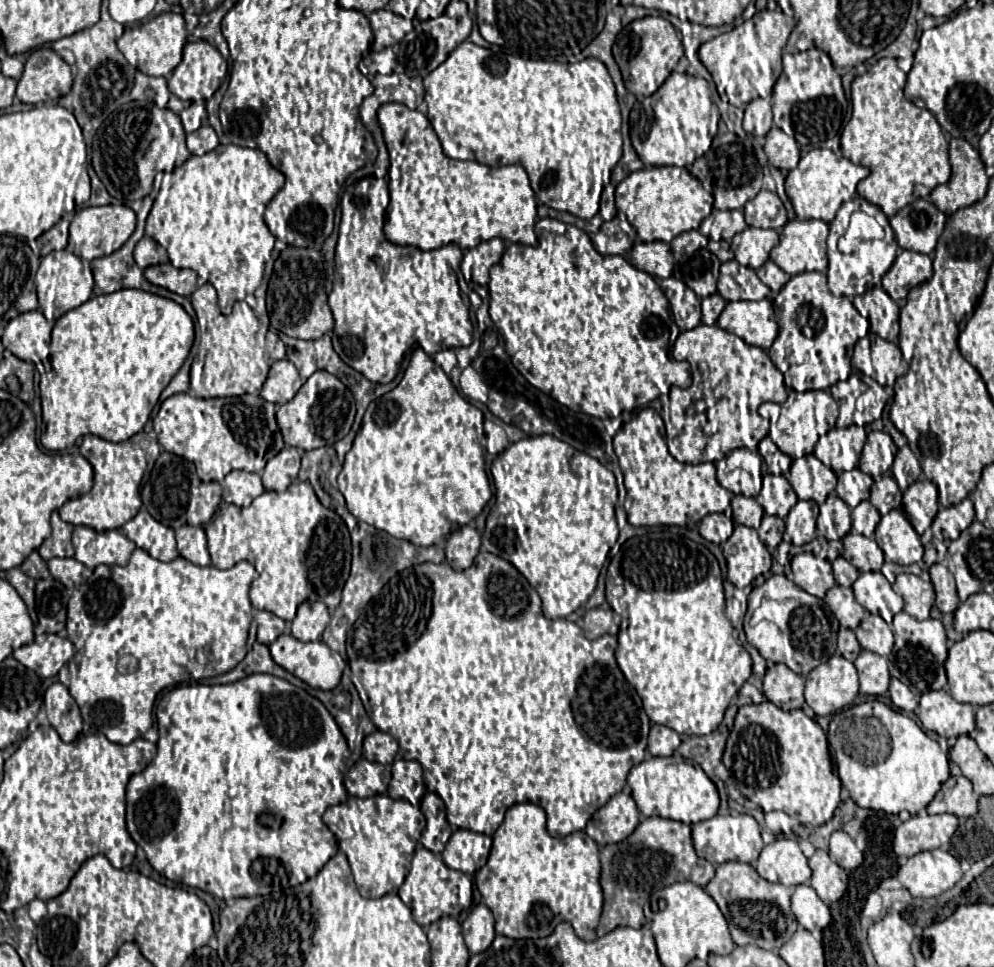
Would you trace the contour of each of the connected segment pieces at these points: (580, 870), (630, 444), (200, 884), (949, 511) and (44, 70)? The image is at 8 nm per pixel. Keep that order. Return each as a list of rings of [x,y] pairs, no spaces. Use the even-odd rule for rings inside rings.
[[[514,804],[500,828],[492,836],[492,850],[486,866],[482,866],[474,880],[476,886],[496,918],[496,932],[508,938],[544,938],[554,932],[560,922],[570,922],[578,938],[592,942],[600,920],[604,894],[600,888],[600,860],[598,844],[586,832],[574,832],[566,838],[554,838],[546,830],[546,814],[538,804]]]
[[[652,408],[640,410],[616,432],[614,452],[624,475],[628,498],[632,498],[630,510],[626,508],[632,526],[696,526],[706,514],[726,512],[730,508],[734,494],[718,484],[714,464],[680,464],[668,452],[664,422]]]
[[[252,674],[238,682],[220,686],[181,684],[160,698],[156,706],[156,718],[159,739],[154,760],[140,774],[134,774],[126,788],[126,826],[132,840],[144,848],[148,862],[158,874],[166,876],[172,882],[200,888],[224,900],[240,896],[268,896],[274,890],[292,888],[316,876],[318,870],[338,852],[338,842],[330,828],[322,822],[322,814],[328,806],[348,800],[340,767],[345,767],[346,760],[350,758],[350,750],[346,738],[342,738],[342,732],[338,730],[338,724],[334,722],[334,716],[310,692],[272,674]]]
[[[964,498],[962,502],[938,510],[934,518],[934,530],[940,528],[946,540],[956,540],[962,530],[966,530],[974,520],[974,504],[970,498]]]
[[[38,48],[24,64],[16,96],[26,104],[58,100],[72,90],[72,70],[52,48]]]

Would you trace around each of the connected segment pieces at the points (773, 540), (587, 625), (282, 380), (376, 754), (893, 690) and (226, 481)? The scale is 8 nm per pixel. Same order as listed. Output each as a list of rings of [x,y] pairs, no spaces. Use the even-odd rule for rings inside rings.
[[[774,516],[762,518],[762,526],[758,528],[758,536],[762,538],[762,542],[768,548],[776,548],[782,542],[782,534],[784,534],[784,520],[782,518],[774,518]]]
[[[592,608],[584,614],[584,632],[586,638],[594,640],[600,638],[604,634],[618,634],[618,624],[614,620],[614,612],[612,610],[602,610],[602,608]]]
[[[287,358],[274,361],[270,366],[270,374],[262,386],[260,396],[272,404],[286,404],[296,396],[302,386],[302,379],[296,366]]]
[[[376,730],[364,738],[364,756],[370,762],[392,764],[396,752],[398,752],[398,742],[386,732]]]
[[[898,678],[890,680],[890,700],[896,708],[912,712],[918,706],[918,696],[910,692],[910,688],[902,682],[898,682]]]
[[[232,470],[220,482],[220,486],[222,486],[224,502],[236,504],[236,506],[248,506],[256,496],[260,496],[264,492],[260,476],[242,472],[242,470]]]

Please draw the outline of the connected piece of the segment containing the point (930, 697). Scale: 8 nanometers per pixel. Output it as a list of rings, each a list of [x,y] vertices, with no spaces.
[[[930,690],[922,694],[916,714],[926,730],[932,730],[946,738],[972,734],[976,728],[974,708],[970,704],[956,702],[944,690]]]

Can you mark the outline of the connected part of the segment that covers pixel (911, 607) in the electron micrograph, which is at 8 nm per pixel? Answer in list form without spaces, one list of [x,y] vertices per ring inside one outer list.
[[[898,574],[894,590],[904,598],[904,610],[910,616],[918,620],[930,618],[930,608],[934,604],[934,586],[930,582],[914,574]]]

